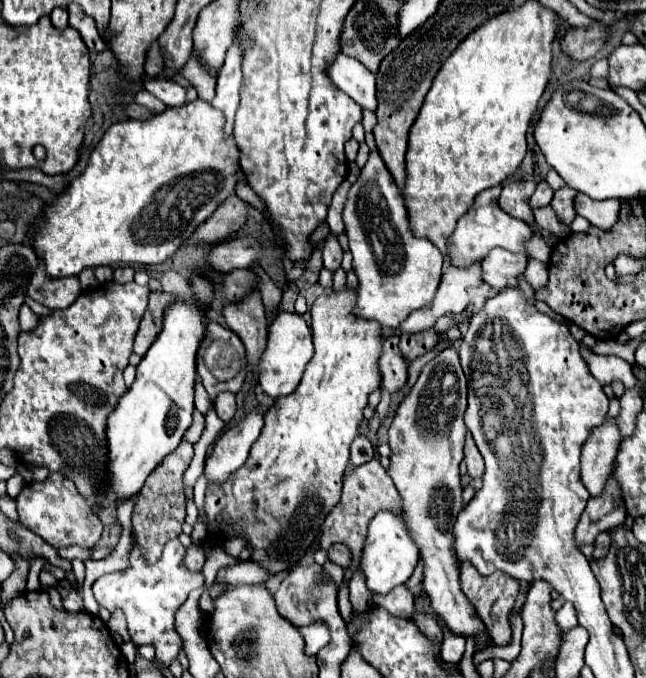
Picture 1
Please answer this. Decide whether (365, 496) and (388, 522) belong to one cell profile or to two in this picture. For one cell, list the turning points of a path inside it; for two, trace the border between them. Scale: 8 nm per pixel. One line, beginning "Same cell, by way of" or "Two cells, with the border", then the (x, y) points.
Two cells, with the border (359, 561), (365, 537), (368, 535), (368, 524), (373, 520), (373, 517), (384, 510), (399, 512), (401, 509)

